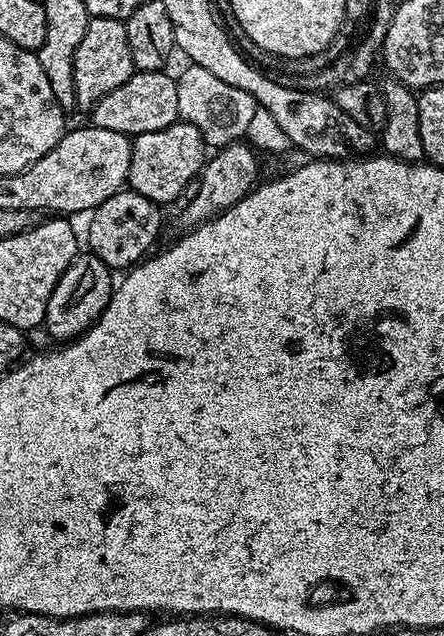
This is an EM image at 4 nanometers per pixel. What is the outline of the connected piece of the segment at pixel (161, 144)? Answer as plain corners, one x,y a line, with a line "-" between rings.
182,120
163,131
151,131
134,137
131,143
132,164
129,167
128,187
158,206
166,206
177,199
189,182
200,175
207,159
207,145
199,130

